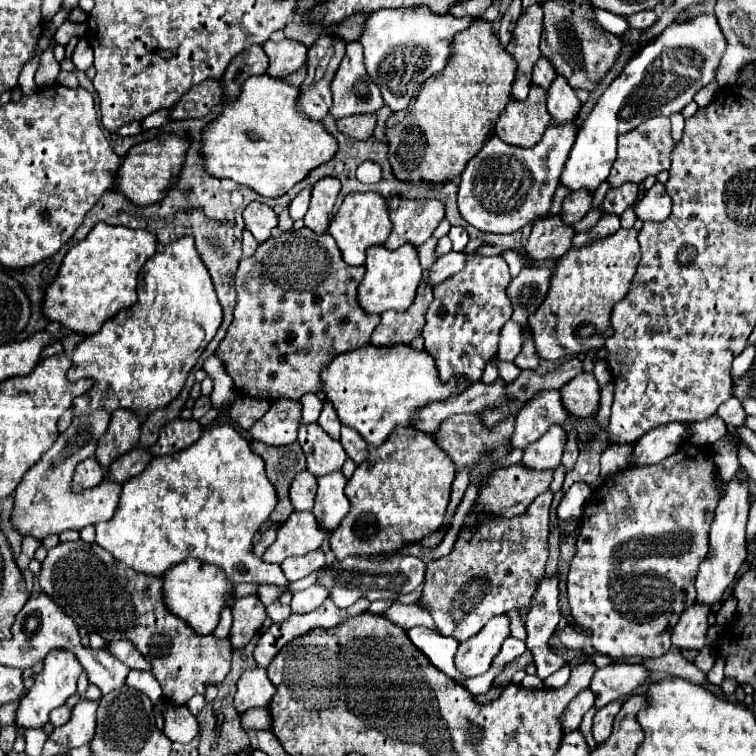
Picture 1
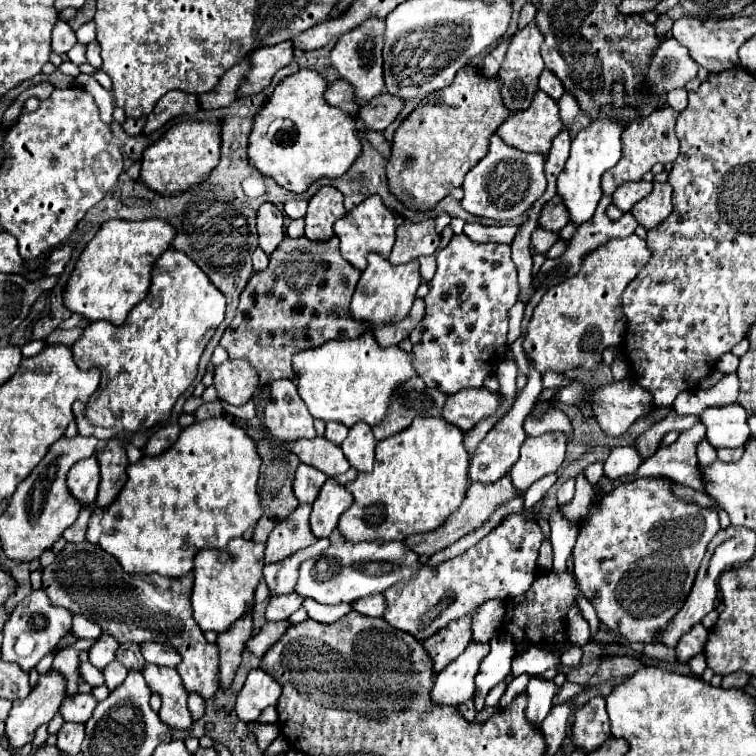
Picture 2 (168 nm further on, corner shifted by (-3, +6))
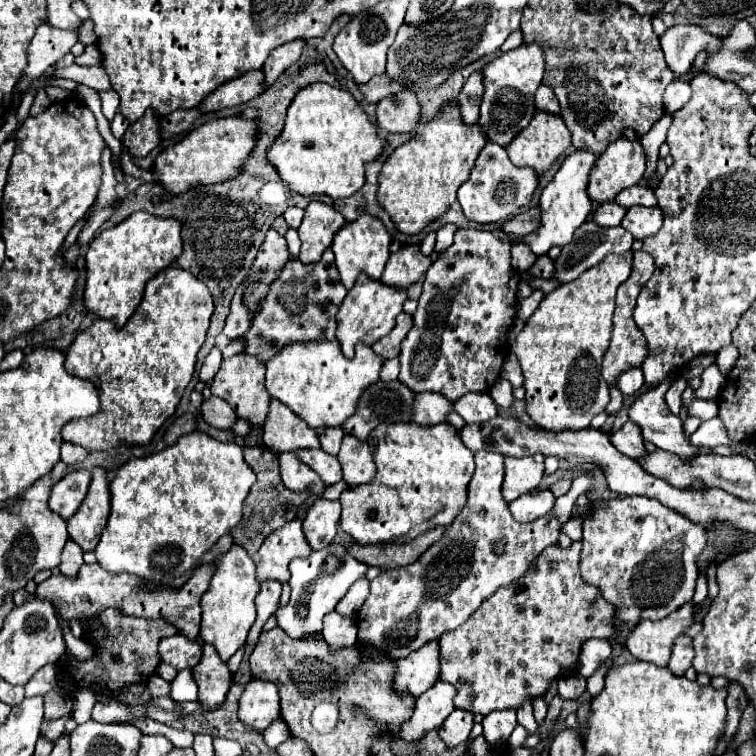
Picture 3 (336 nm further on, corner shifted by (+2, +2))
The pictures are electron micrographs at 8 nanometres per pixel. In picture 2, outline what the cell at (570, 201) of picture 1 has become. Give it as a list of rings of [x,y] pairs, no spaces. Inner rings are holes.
[[[554,197],[548,201],[540,213],[540,227],[548,231],[560,231],[568,223],[568,211],[564,211],[564,201]]]

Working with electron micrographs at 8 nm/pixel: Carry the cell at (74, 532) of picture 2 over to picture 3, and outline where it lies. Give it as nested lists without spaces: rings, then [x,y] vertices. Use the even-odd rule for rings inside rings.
[[[67,541],[65,549],[63,549],[63,555],[61,555],[59,571],[63,575],[75,575],[81,565],[83,565],[83,551],[81,551],[81,547],[71,543],[71,541]]]

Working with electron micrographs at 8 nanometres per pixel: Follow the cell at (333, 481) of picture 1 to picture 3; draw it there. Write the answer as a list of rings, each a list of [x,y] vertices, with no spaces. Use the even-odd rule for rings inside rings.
[[[323,497],[315,499],[311,505],[305,521],[303,521],[303,533],[307,543],[313,551],[319,551],[337,535],[339,529],[339,515],[341,515],[341,503],[339,501],[327,501]]]

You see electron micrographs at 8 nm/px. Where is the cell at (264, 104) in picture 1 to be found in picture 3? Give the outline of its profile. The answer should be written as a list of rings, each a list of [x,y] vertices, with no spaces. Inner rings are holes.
[[[313,83],[295,95],[287,111],[285,129],[277,139],[277,145],[271,145],[269,149],[269,161],[275,165],[281,179],[289,185],[293,193],[327,195],[331,199],[343,199],[351,197],[365,185],[365,163],[379,159],[385,147],[387,139],[381,137],[379,127],[369,121],[365,109],[349,91],[335,89],[327,83]]]

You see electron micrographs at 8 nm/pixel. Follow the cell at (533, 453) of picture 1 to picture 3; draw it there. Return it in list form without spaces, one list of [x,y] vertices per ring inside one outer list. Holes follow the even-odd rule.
[[[543,455],[533,457],[505,457],[505,481],[503,481],[503,499],[507,503],[515,501],[523,493],[531,493],[543,479]]]

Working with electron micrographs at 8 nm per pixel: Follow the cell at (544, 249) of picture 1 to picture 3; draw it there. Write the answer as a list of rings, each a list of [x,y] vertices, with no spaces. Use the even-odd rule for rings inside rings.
[[[515,243],[511,247],[511,263],[513,263],[515,271],[519,271],[519,273],[527,271],[535,263],[535,259],[537,259],[537,255],[525,243]]]

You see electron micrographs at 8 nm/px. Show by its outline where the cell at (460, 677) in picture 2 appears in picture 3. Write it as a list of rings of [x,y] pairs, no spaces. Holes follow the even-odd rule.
[[[437,681],[429,691],[425,691],[419,701],[415,701],[415,711],[407,723],[403,723],[403,729],[399,731],[399,739],[403,741],[419,741],[425,737],[429,731],[439,729],[447,715],[455,709],[453,707],[453,697],[455,697],[455,687],[449,683]]]

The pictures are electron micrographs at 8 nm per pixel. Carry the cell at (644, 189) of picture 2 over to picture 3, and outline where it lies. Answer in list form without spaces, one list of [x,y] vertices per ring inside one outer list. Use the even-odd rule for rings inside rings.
[[[633,185],[633,187],[627,187],[623,189],[617,199],[615,199],[619,205],[623,207],[633,207],[633,205],[645,205],[645,207],[655,207],[657,205],[657,199],[653,195],[653,189],[649,187],[641,187],[641,185]]]

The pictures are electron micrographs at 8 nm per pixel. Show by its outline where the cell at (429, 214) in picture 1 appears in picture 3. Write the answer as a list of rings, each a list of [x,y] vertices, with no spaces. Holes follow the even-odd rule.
[[[417,245],[401,247],[397,253],[391,253],[381,283],[405,291],[409,285],[417,283],[427,273],[429,267],[431,259],[425,257]]]

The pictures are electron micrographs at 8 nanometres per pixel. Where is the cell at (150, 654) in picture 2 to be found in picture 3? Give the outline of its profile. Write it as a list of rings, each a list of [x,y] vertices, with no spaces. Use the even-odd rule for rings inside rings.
[[[181,633],[161,639],[159,655],[165,663],[171,663],[177,669],[191,669],[199,663],[203,655],[203,647],[197,641],[183,637]]]

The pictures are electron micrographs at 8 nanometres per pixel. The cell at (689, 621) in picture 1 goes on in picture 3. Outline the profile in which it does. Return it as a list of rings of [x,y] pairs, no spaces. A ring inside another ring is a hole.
[[[679,635],[679,639],[675,639],[673,647],[671,647],[671,659],[669,659],[669,669],[675,675],[685,675],[685,671],[691,667],[693,661],[693,643],[691,637],[687,635]]]

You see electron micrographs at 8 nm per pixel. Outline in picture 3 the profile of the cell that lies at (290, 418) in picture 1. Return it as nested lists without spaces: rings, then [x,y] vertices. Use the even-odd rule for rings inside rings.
[[[271,399],[269,417],[263,429],[263,441],[269,449],[277,451],[299,451],[299,449],[319,449],[315,429],[307,427],[293,411],[289,411],[277,399]]]

